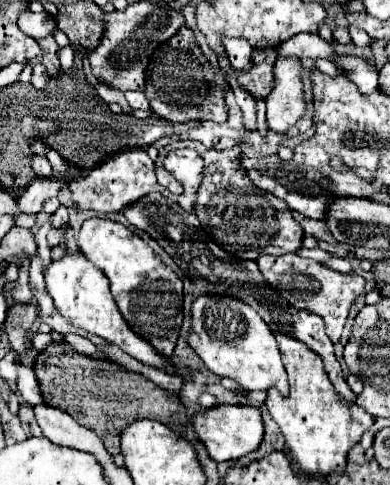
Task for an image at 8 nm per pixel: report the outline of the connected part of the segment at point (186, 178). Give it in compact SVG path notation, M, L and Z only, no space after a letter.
M173 150L167 154L167 172L171 172L183 186L183 194L175 194L177 200L185 210L193 210L197 184L201 182L203 160L193 150Z

